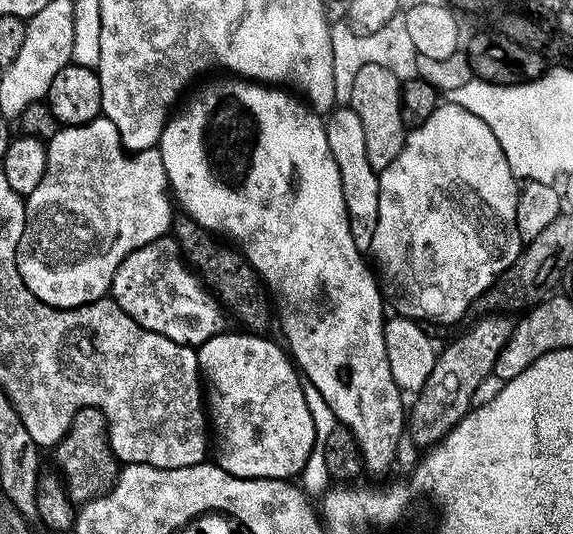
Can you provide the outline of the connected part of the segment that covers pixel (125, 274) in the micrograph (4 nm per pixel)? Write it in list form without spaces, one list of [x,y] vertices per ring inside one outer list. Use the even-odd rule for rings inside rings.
[[[167,234],[159,240],[140,246],[120,266],[114,275],[109,295],[144,330],[164,334],[177,344],[197,346],[223,331],[223,309],[215,295],[202,283],[197,272],[186,263],[177,239]]]

